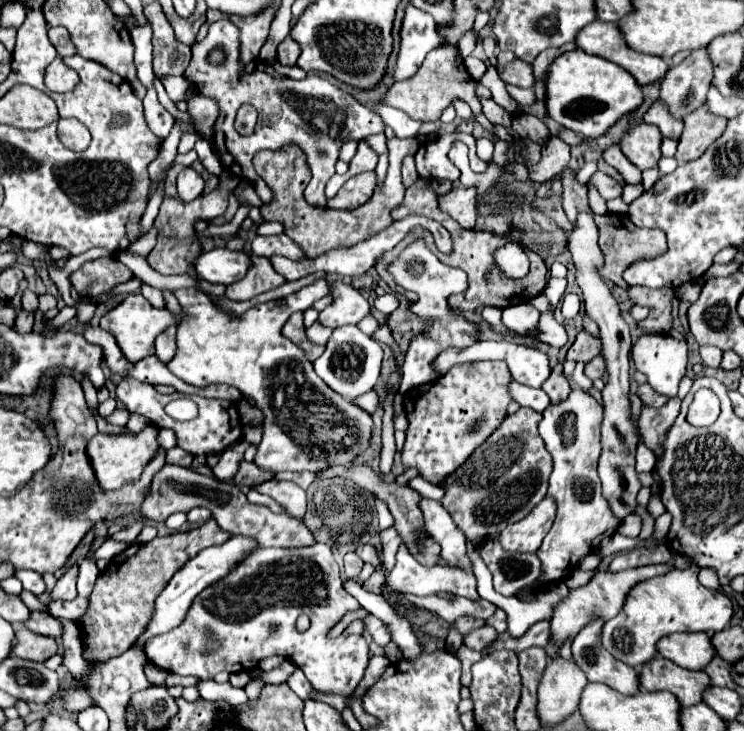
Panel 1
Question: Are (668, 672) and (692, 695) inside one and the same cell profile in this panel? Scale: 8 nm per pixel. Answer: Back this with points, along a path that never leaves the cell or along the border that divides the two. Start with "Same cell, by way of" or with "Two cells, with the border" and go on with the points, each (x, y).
Same cell, by way of (690, 689)

